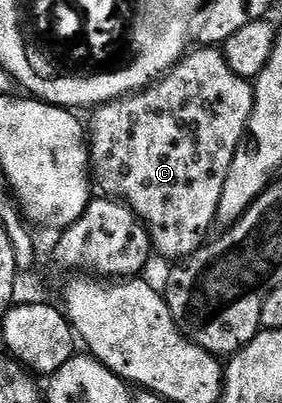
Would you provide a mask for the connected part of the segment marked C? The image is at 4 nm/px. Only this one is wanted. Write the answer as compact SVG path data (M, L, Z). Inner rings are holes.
M194 48L146 89L106 102L93 111L94 123L88 126L88 145L97 185L99 182L107 195L117 196L133 206L145 222L157 253L159 250L166 258L181 260L203 245L210 225L215 225L220 192L224 192L228 168L232 168L232 160L246 137L253 107L251 79L236 76L221 49Z

